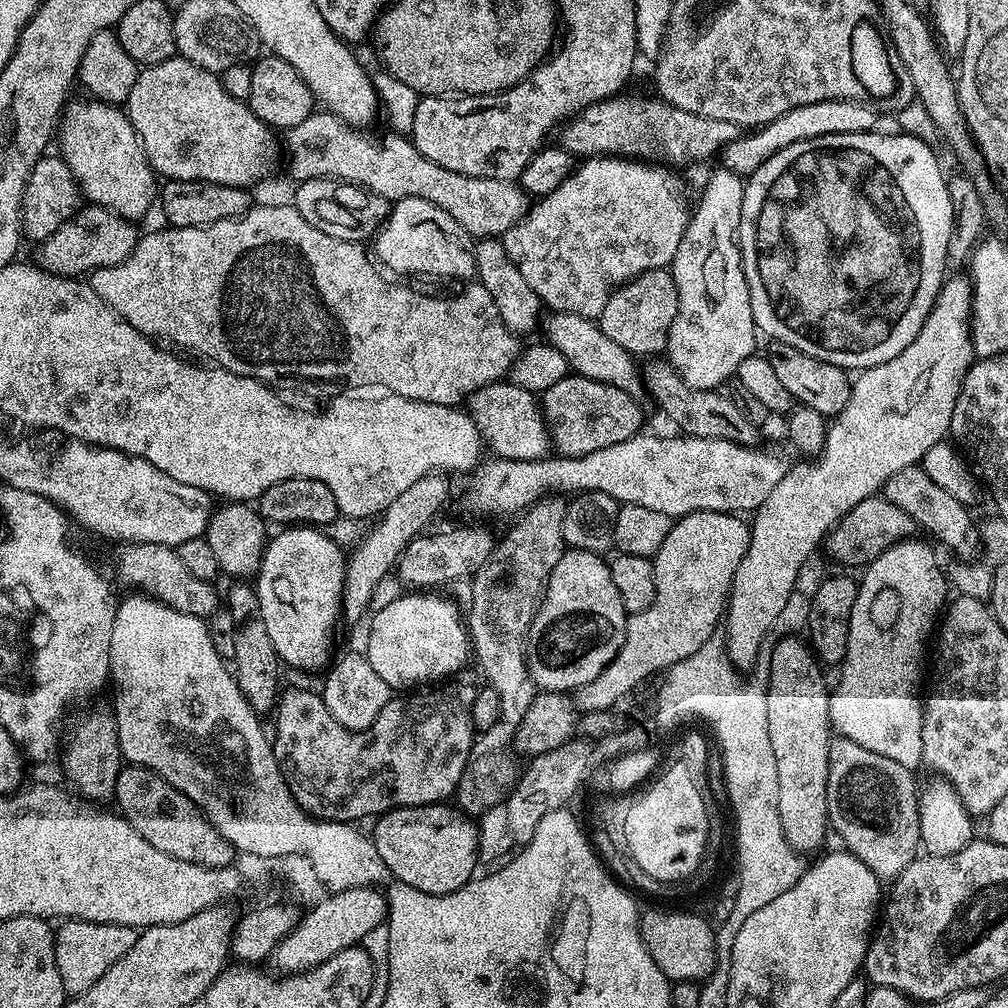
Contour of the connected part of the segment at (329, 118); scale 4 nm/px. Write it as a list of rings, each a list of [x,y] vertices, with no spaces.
[[[313,110],[306,122],[298,122],[298,126],[287,129],[288,136],[288,168],[292,171],[293,181],[326,178],[327,180],[343,180],[345,184],[357,184],[360,188],[370,190],[374,194],[382,194],[389,202],[395,202],[413,196],[426,198],[426,202],[434,202],[438,210],[446,210],[462,230],[466,230],[473,238],[500,238],[513,226],[525,219],[530,212],[530,197],[519,183],[494,178],[470,178],[466,174],[454,174],[454,170],[446,170],[446,166],[438,166],[430,162],[412,145],[407,135],[387,134],[388,136],[371,136],[363,127],[348,124],[327,110]]]

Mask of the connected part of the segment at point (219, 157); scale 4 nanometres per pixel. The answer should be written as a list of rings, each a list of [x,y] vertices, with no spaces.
[[[173,58],[145,67],[137,75],[134,90],[126,111],[138,138],[144,147],[144,153],[153,169],[168,180],[205,180],[218,182],[222,186],[238,186],[251,189],[252,184],[264,180],[276,168],[276,140],[273,129],[263,124],[250,111],[247,103],[238,98],[230,98],[222,86],[217,73],[183,58]]]

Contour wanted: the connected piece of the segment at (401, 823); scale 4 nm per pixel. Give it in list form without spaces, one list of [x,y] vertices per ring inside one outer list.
[[[441,802],[419,804],[413,808],[392,808],[375,821],[377,824],[370,828],[370,835],[378,850],[378,858],[388,867],[393,881],[406,886],[414,886],[414,890],[422,890],[426,894],[441,896],[458,890],[463,884],[473,879],[475,872],[472,871],[476,866],[478,867],[479,834],[477,825],[465,813],[455,807],[447,808],[448,806],[447,803]]]

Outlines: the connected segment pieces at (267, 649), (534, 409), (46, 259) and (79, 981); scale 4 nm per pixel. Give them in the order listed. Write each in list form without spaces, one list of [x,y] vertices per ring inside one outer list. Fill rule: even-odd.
[[[232,582],[228,588],[228,596],[226,592],[226,608],[228,604],[228,612],[234,619],[240,620],[236,624],[236,633],[232,636],[232,656],[236,659],[236,668],[234,664],[234,675],[238,686],[242,690],[242,694],[246,698],[246,702],[250,702],[250,706],[258,714],[271,713],[278,703],[278,697],[281,695],[280,688],[280,668],[282,669],[282,661],[274,650],[274,642],[270,642],[270,634],[266,634],[266,622],[262,622],[262,610],[258,606],[258,594],[255,587],[248,582]]]
[[[511,382],[487,384],[470,397],[466,404],[474,426],[480,432],[480,439],[493,457],[501,460],[543,460],[550,452],[550,429],[544,419],[542,404],[533,393],[522,390],[522,386]]]
[[[100,204],[81,207],[72,219],[58,226],[58,230],[50,234],[50,238],[39,241],[39,267],[56,276],[80,278],[95,272],[98,268],[121,264],[136,248],[138,239],[136,228],[137,225],[133,221],[122,219]]]
[[[65,919],[55,929],[56,945],[54,946],[54,958],[58,966],[58,974],[62,978],[62,986],[65,993],[79,994],[90,990],[106,974],[106,970],[118,958],[134,946],[138,932],[137,929],[126,925],[95,924],[93,921],[77,919]],[[64,924],[64,925],[62,925]]]

